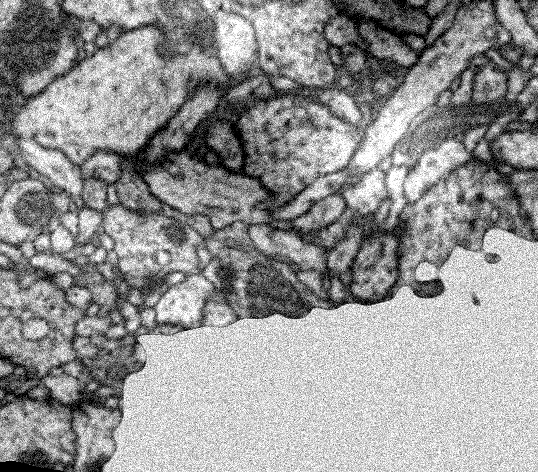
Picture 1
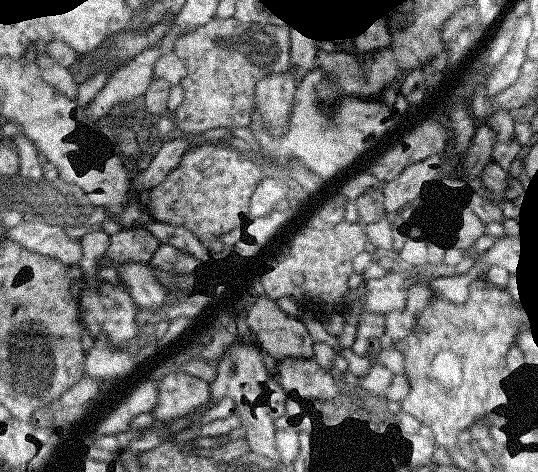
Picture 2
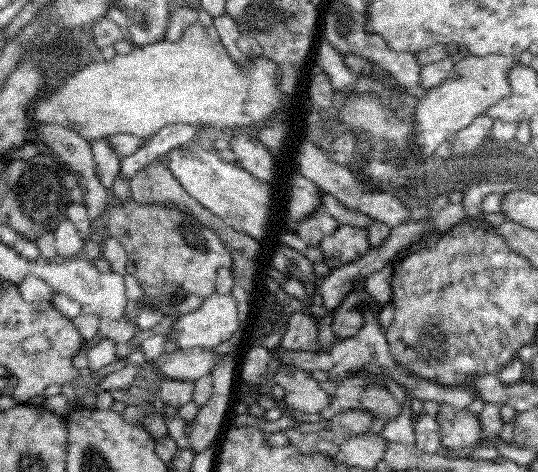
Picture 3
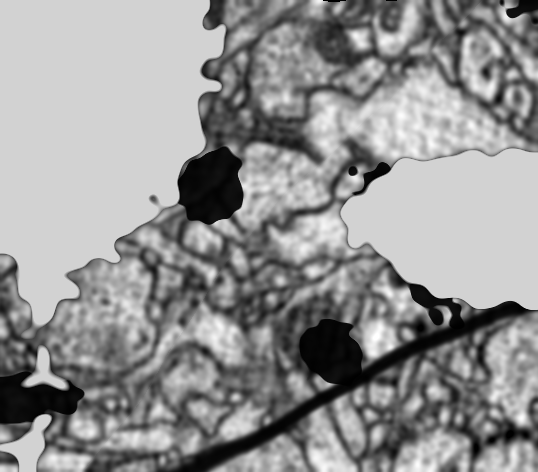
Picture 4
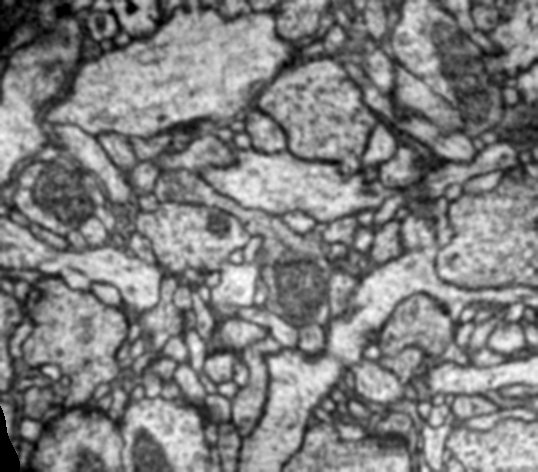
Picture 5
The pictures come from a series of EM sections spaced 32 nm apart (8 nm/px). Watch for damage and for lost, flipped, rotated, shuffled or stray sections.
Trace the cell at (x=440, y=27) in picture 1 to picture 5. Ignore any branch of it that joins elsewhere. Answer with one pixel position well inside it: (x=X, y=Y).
(x=485, y=18)

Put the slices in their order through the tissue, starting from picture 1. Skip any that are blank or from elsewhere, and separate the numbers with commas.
1, 2, 3, 4, 5

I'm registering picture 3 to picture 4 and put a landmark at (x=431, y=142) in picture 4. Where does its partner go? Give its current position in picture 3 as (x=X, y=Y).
(x=183, y=94)

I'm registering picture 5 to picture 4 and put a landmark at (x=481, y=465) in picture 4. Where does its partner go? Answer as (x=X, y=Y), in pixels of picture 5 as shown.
(x=113, y=438)

